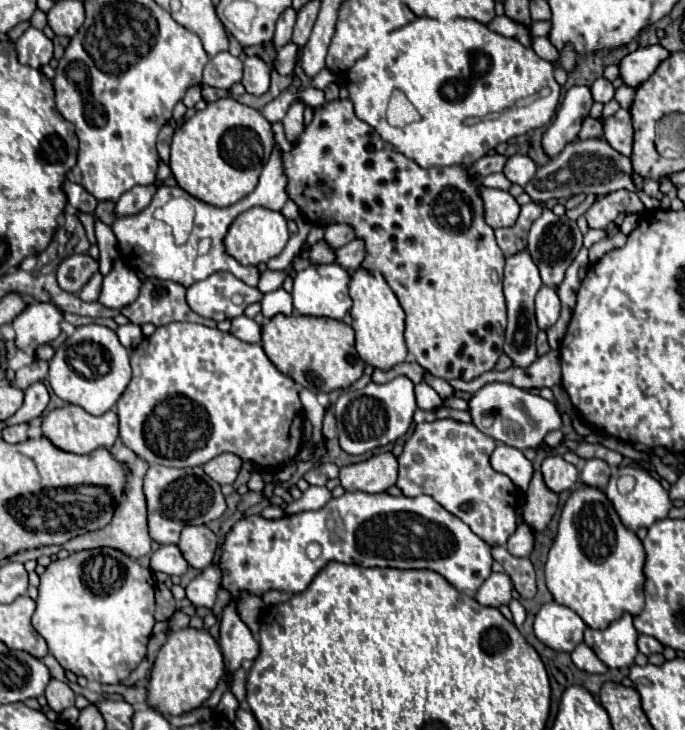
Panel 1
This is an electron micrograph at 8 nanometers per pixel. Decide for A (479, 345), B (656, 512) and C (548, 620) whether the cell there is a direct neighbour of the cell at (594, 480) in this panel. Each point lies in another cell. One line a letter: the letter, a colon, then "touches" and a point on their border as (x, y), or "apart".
A: apart
B: touches (608, 482)
C: apart

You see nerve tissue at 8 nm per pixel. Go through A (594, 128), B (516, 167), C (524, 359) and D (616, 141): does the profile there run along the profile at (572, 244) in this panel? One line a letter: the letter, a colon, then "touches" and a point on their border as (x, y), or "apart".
A: apart
B: apart
C: touches (535, 265)
D: apart

